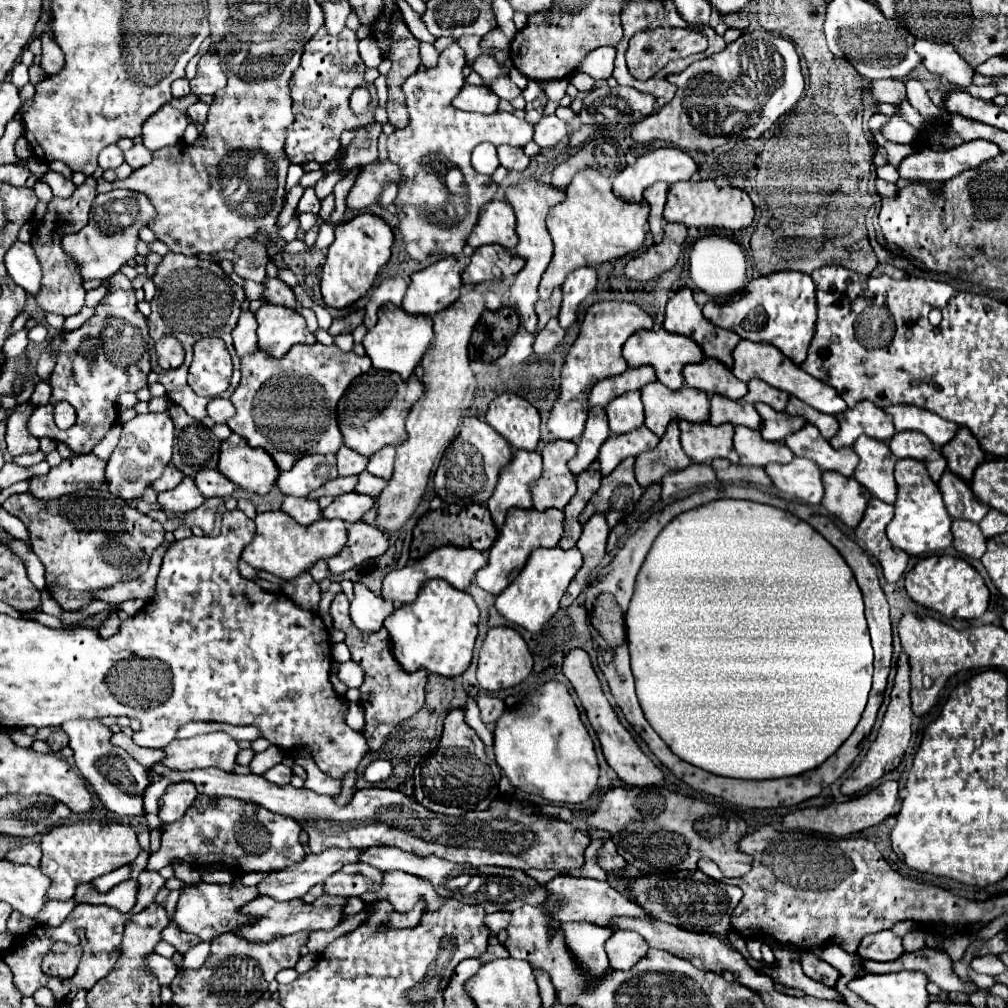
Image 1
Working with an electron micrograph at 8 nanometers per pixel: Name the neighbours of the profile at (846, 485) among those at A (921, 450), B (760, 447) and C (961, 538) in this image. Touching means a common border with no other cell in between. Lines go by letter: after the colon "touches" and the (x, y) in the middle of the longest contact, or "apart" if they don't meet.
A: apart
B: apart
C: apart

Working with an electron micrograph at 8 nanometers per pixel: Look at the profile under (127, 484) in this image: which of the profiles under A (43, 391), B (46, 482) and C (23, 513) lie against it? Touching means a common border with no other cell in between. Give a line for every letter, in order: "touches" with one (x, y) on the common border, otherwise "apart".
A: apart
B: touches (104, 473)
C: touches (112, 494)

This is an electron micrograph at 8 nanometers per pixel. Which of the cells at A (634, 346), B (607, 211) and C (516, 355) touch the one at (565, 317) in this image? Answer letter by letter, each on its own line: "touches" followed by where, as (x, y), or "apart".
A: apart
B: touches (573, 270)
C: apart

